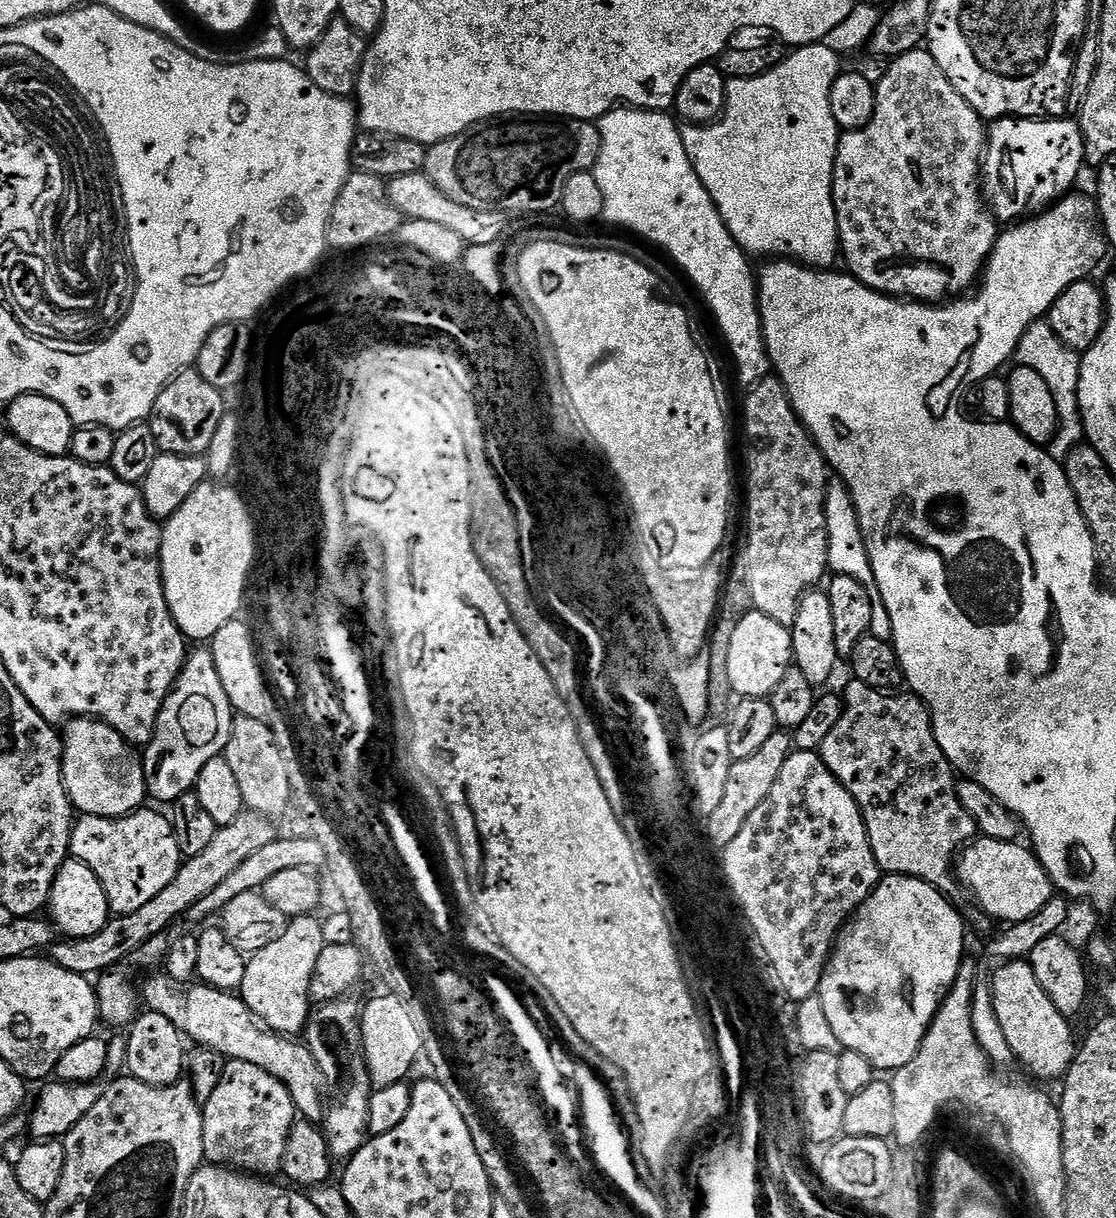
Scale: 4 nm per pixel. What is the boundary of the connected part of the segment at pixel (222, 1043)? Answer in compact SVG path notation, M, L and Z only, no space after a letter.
M161 974L161 976L150 977L145 982L144 988L142 984L142 1004L149 1012L166 1014L166 1018L170 1018L170 1022L174 1022L174 1026L180 1029L193 1045L214 1050L218 1054L222 1054L225 1061L251 1062L261 1070L266 1070L266 1074L274 1074L274 1078L281 1080L286 1086L286 1090L290 1090L290 1098L294 1098L294 1106L303 1119L313 1122L325 1119L326 1096L322 1091L318 1062L314 1062L314 1054L310 1054L307 1044L297 1042L291 1036L282 1036L278 1032L273 1032L256 1017L254 1010L250 1010L250 1006L246 1006L244 999L235 991L224 992L220 988L210 988L203 982L196 982L183 988L177 986L171 976Z

